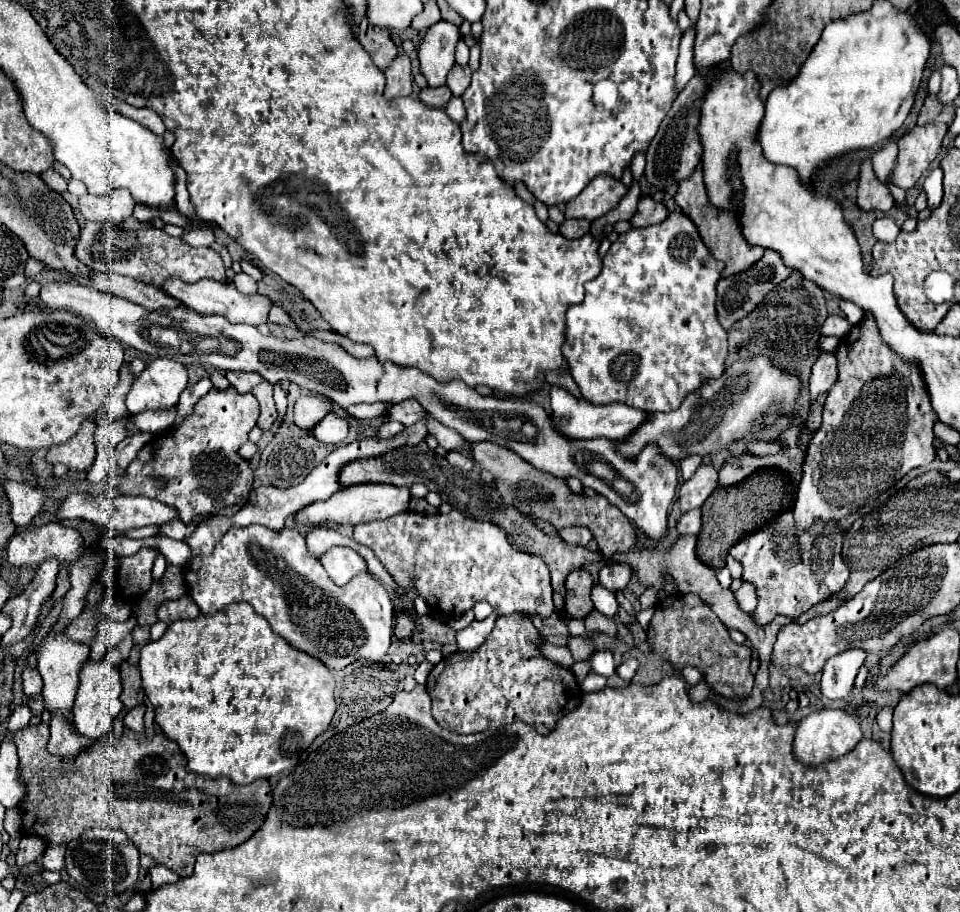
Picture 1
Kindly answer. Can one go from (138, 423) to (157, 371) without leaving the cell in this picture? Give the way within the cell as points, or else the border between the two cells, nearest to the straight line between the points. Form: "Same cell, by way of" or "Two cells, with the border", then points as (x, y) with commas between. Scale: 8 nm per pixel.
Two cells, with the border (129, 416), (133, 416), (137, 413), (142, 413), (145, 411), (160, 411), (176, 407)

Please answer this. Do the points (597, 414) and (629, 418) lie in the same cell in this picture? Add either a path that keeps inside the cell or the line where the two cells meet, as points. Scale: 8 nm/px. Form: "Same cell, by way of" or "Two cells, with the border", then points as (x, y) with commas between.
Same cell, by way of (612, 409)

